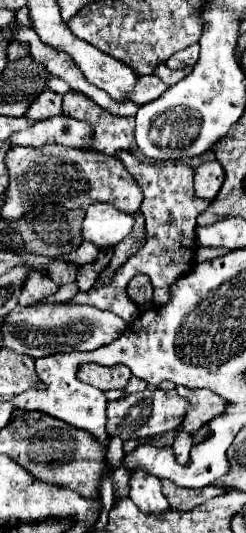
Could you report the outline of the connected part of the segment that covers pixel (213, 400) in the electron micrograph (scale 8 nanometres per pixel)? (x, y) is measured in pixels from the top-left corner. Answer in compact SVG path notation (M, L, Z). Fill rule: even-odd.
M176 386L176 392L190 402L188 414L182 422L184 432L188 434L196 432L202 424L226 412L226 400L218 398L218 394L212 394L210 390L188 390L184 386Z

